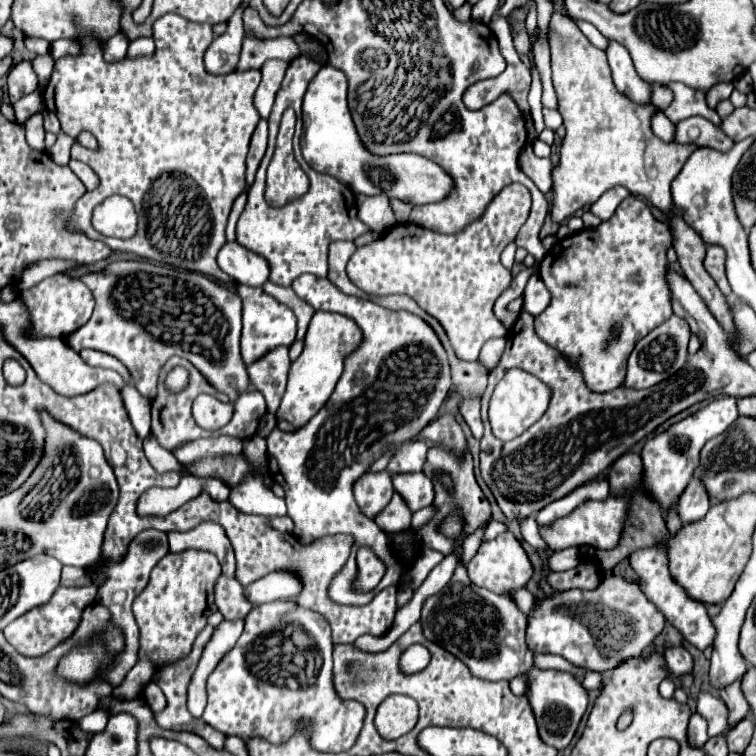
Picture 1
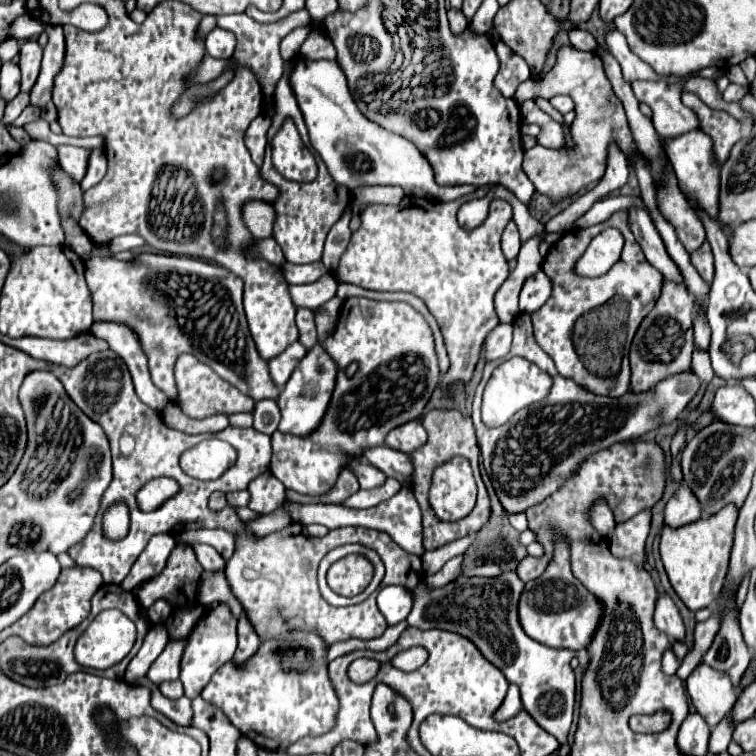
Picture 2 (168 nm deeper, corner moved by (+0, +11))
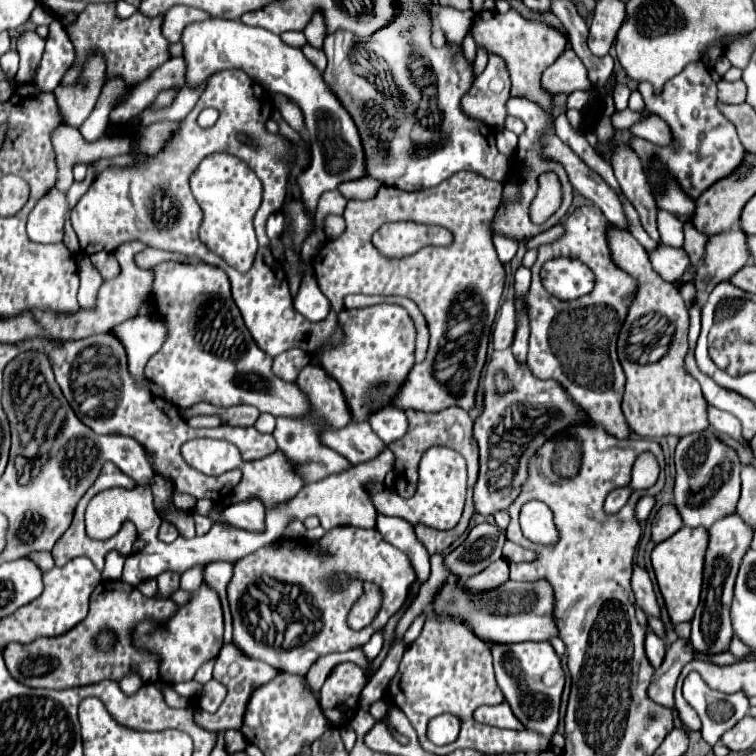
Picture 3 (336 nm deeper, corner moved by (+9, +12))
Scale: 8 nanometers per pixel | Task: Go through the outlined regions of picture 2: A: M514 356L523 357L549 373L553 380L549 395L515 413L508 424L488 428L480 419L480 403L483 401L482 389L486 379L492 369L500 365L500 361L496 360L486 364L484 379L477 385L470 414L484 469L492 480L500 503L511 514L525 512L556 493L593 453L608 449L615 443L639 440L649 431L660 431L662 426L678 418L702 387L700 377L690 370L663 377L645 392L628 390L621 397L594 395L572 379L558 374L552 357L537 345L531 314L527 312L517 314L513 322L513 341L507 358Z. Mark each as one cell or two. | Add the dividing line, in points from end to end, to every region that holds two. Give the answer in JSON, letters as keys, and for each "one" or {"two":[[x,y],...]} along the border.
{"A":"one"}

